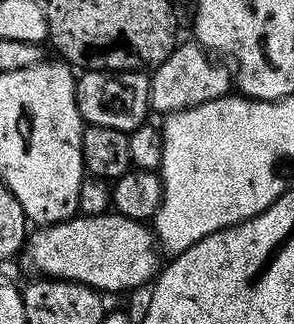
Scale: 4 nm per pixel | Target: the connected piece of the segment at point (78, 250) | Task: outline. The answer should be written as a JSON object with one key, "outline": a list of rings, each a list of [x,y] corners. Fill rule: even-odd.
{"outline":[[[118,213],[106,215],[85,215],[72,217],[64,223],[48,223],[32,230],[27,236],[25,256],[33,270],[49,279],[68,279],[74,283],[84,283],[100,293],[107,291],[127,291],[130,287],[150,284],[160,270],[160,252],[152,228],[146,222],[130,219]]]}

